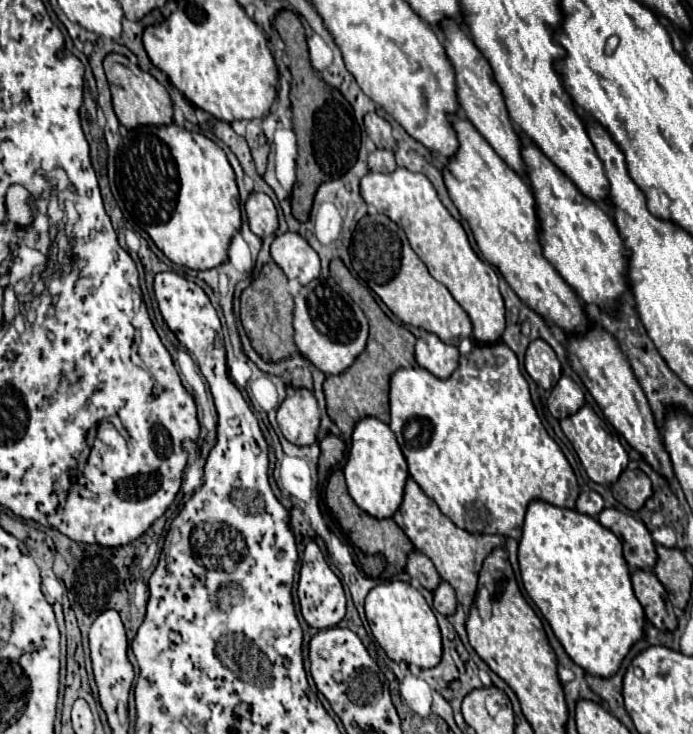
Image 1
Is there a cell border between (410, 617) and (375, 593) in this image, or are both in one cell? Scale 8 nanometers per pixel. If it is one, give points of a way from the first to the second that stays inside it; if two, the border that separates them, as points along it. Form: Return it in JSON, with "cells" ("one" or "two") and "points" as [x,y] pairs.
{"cells":"one","points":[[380,590]]}

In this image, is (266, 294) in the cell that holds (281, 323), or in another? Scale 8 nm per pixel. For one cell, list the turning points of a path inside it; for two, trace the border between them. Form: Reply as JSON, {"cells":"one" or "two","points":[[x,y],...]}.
{"cells":"one","points":[[271,311]]}

